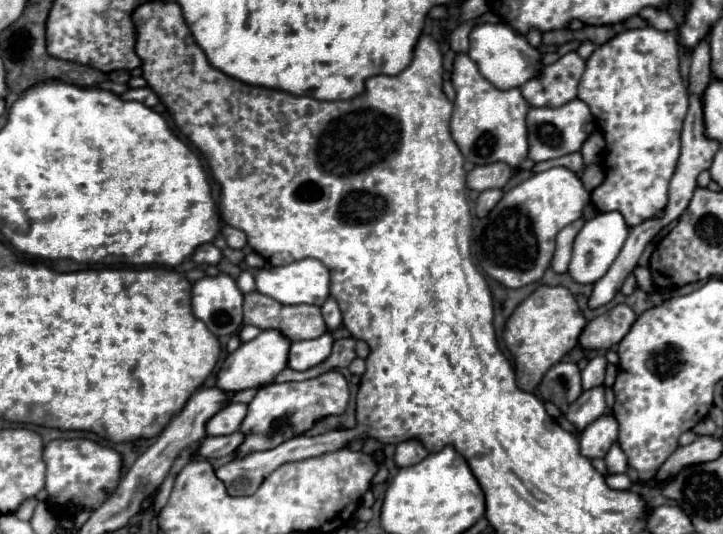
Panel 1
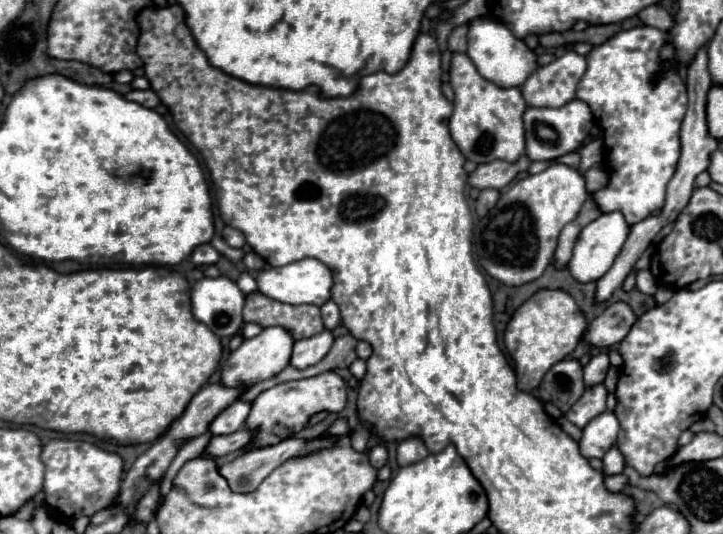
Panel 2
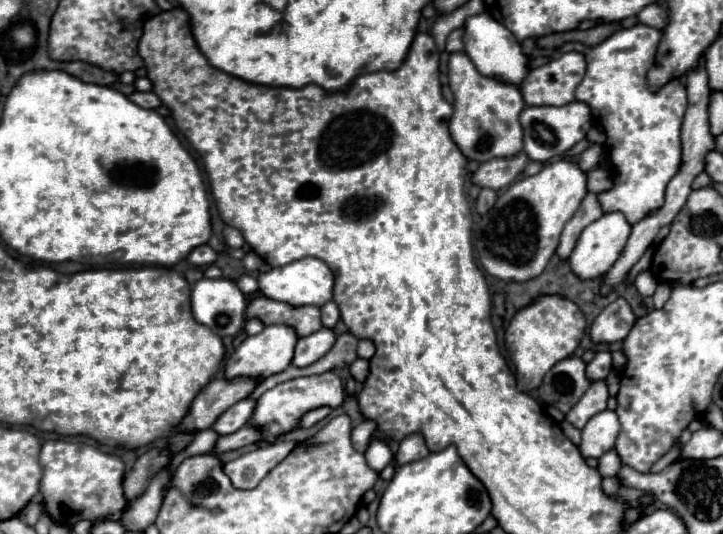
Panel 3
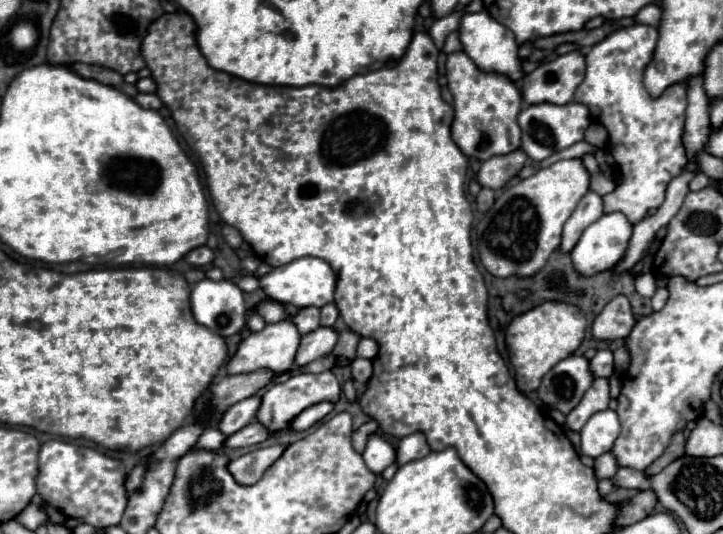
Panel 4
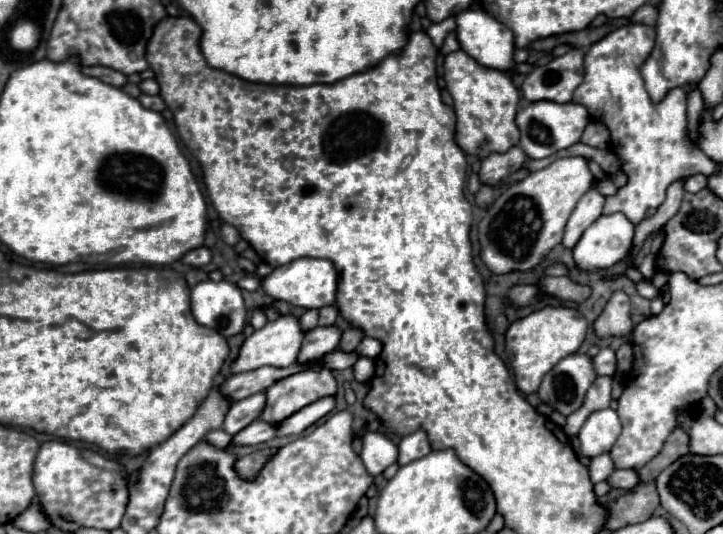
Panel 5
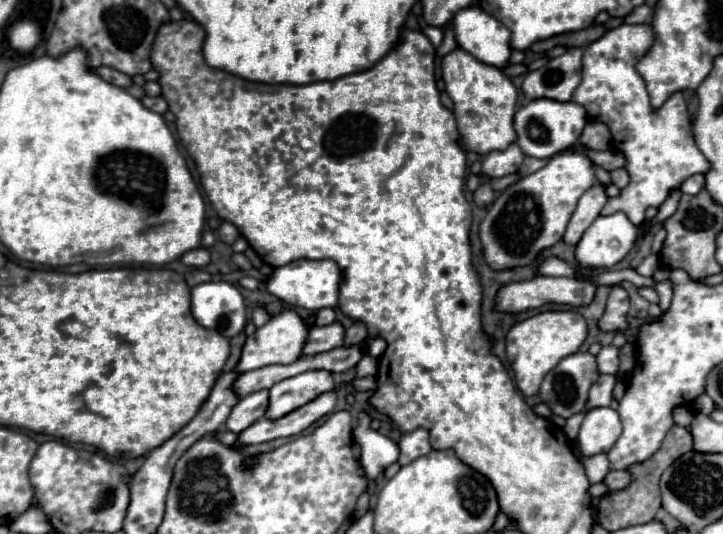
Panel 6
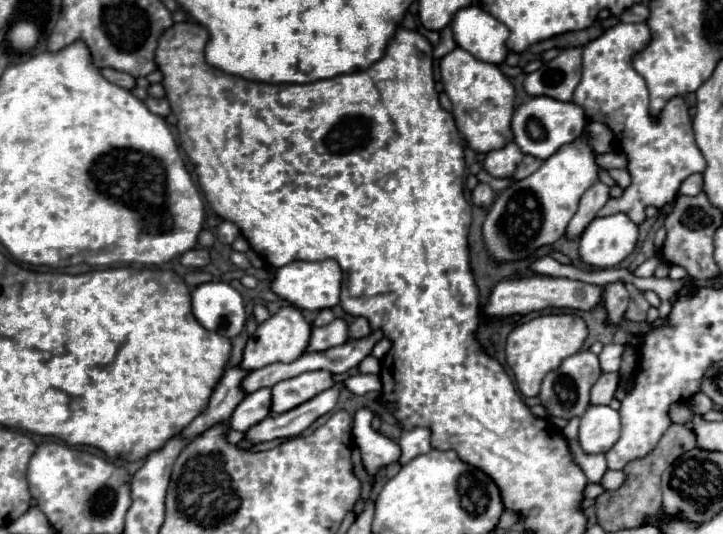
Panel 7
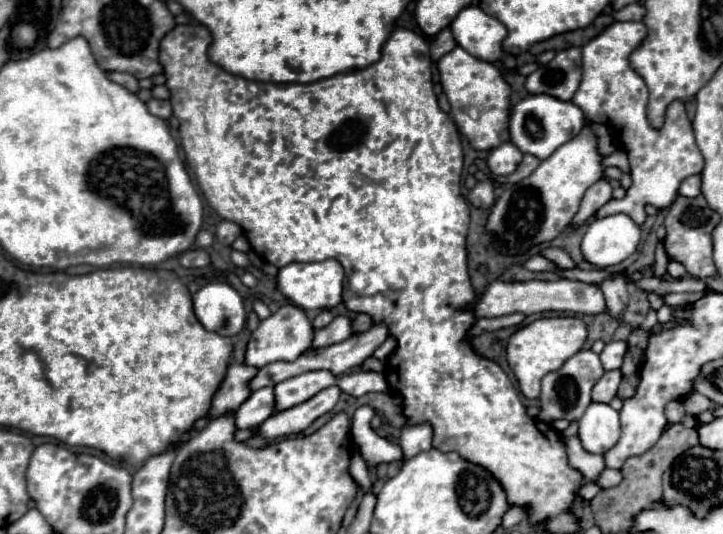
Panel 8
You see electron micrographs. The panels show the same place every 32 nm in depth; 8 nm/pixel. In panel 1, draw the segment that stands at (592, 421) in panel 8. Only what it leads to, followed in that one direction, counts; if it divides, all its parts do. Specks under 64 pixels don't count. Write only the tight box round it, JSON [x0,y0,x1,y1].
[580,414,618,460]

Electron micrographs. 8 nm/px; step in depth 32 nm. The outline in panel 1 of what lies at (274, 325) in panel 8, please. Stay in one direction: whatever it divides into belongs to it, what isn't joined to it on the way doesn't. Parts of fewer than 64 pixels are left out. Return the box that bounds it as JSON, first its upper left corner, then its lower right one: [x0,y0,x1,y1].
[216,330,290,392]

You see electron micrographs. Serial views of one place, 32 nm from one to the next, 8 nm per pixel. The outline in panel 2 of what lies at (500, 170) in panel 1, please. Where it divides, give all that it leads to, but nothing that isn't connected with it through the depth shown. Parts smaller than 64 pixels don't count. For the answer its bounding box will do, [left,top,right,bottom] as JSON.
[468,156,530,190]

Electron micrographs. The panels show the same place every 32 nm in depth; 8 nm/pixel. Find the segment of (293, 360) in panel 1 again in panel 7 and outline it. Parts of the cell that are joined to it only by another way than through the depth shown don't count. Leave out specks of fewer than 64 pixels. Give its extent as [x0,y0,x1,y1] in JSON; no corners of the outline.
[306,320,348,352]

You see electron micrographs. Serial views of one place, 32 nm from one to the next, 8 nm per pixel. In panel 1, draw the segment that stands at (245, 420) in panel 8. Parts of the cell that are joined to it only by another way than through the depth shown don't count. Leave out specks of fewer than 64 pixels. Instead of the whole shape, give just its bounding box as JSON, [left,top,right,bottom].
[206,404,246,436]

